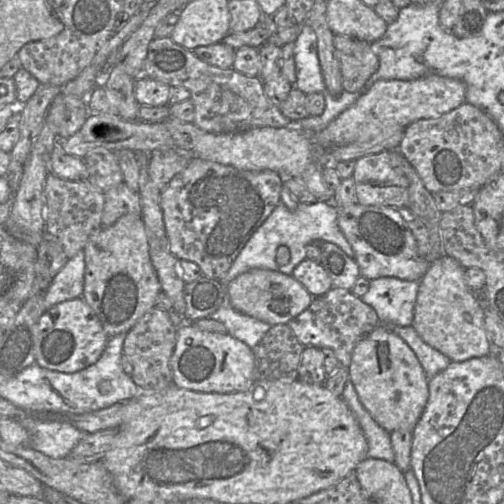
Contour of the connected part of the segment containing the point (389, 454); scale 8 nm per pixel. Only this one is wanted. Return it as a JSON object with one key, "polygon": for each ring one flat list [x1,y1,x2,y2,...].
{"polygon":[[348,380,342,398,354,414,367,442,367,458,383,459,393,463,395,454,392,448,390,433,382,428,362,405,353,383]]}

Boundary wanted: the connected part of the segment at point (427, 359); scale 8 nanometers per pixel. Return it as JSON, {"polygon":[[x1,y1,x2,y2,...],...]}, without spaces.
{"polygon":[[390,326,414,351,428,379,445,370,452,362,446,355,427,344,413,326]]}

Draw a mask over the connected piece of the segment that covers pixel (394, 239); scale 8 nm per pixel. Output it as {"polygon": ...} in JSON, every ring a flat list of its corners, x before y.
{"polygon":[[356,202,338,209,337,224,354,251,361,276,368,280,395,277,420,281,430,267,425,256,418,253,417,242,409,224,396,208,365,206]]}

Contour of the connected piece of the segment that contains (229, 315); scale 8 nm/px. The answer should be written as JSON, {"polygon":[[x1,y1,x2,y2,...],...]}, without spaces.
{"polygon":[[231,303,222,305,210,318,222,322,226,326,228,334,251,348,260,342,272,326,235,310]]}

